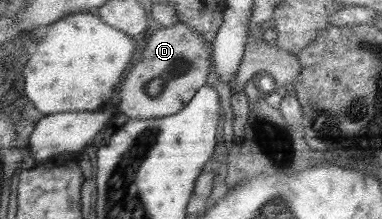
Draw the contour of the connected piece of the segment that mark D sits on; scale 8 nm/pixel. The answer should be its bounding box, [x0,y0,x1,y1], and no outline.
[118,22,213,119]

